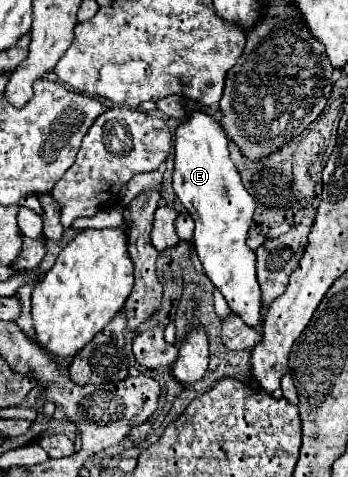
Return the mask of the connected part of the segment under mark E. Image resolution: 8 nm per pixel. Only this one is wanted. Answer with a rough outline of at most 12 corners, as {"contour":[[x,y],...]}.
{"contour":[[183,96],[173,190],[205,274],[259,326],[255,200],[219,122]]}

